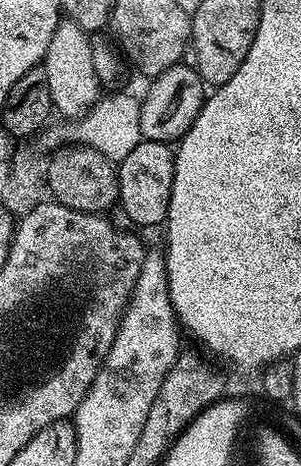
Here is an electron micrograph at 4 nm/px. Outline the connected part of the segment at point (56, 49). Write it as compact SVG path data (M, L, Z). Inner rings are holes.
M60 20L41 63L45 76L49 76L52 107L72 120L86 114L101 97L101 85L93 68L92 43L88 31L80 28L76 22Z

